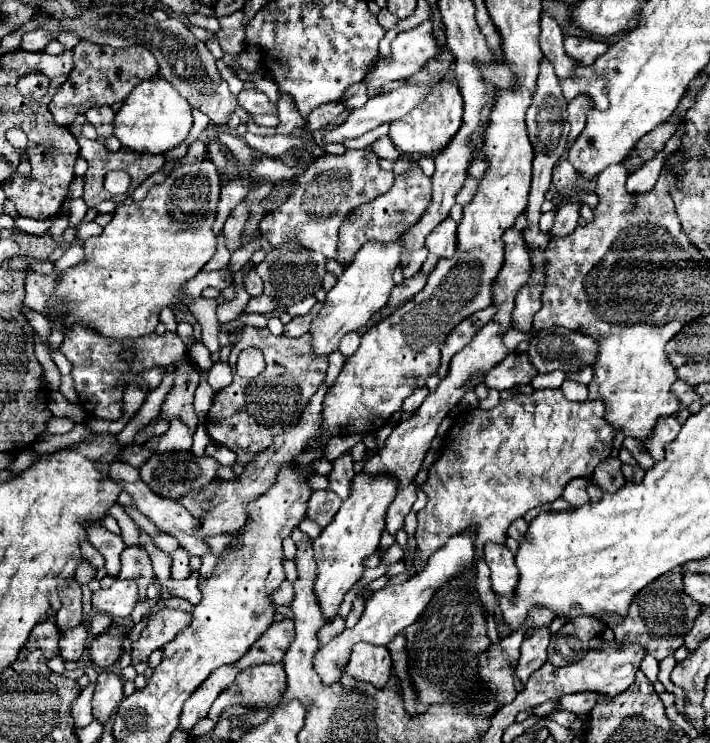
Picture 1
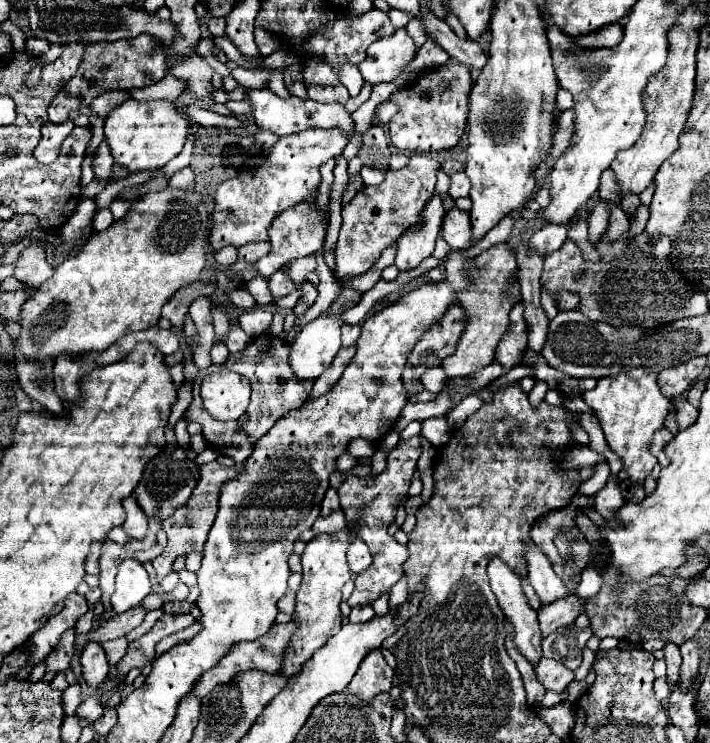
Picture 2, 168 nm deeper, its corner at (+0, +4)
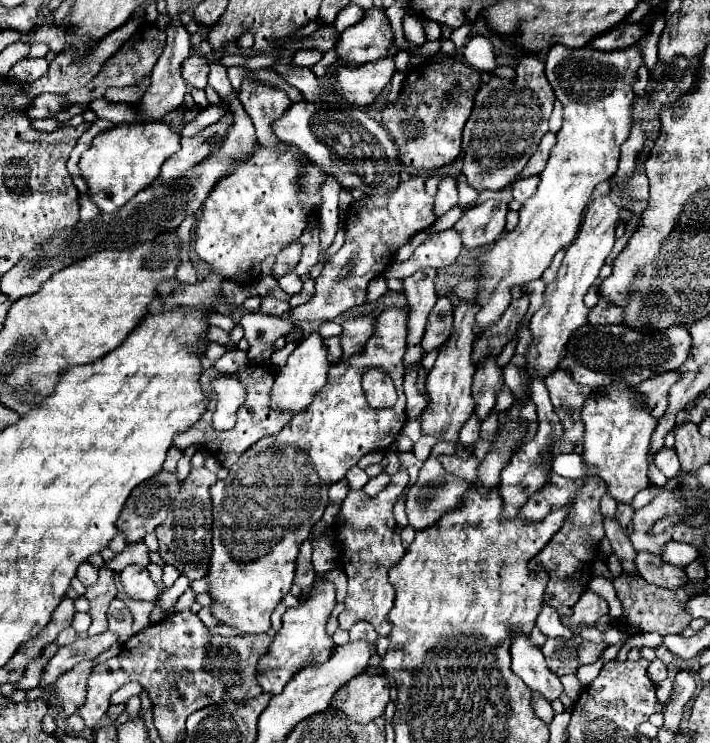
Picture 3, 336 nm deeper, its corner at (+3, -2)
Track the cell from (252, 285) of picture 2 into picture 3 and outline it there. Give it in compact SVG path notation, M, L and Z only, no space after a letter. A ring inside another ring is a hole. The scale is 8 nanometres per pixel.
M264 296L262 298L262 304L260 304L260 312L264 314L270 314L270 316L282 316L284 312L290 310L290 304L288 302L280 302L272 296Z

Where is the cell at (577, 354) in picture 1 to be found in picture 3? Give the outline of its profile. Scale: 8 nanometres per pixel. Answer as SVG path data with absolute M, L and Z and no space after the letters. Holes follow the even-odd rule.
M584 324L580 332L572 334L568 344L566 344L566 354L560 360L558 368L568 370L572 374L572 380L590 388L600 388L600 386L610 386L616 380L624 380L630 386L638 386L640 382L664 374L668 370L678 370L688 358L692 356L692 336L686 326L670 326L666 330L634 330L630 326L618 324L618 326L592 326Z

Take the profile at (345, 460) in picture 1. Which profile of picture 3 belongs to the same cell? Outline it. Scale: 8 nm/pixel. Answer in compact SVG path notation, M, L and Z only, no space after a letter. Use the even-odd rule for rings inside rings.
M400 468L394 476L390 486L386 486L374 498L362 492L348 492L346 500L342 502L342 520L338 526L338 540L342 548L342 562L358 562L356 566L342 566L348 574L348 594L346 594L346 608L338 616L340 628L350 630L350 626L358 620L368 620L380 636L388 636L392 630L392 622L388 620L388 612L394 606L394 584L388 578L388 570L400 562L404 556L404 548L400 536L394 532L396 520L392 514L398 496L408 486L408 472Z

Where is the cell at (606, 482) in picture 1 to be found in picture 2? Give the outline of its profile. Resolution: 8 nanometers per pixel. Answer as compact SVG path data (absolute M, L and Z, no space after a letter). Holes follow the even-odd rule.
M611 476L607 486L597 492L595 496L595 510L605 518L605 520L611 520L611 516L615 516L615 512L625 504L623 496L621 496L621 488L619 488L619 482Z

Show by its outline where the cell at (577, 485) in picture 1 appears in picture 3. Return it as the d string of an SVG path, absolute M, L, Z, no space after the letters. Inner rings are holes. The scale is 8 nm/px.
M575 453L557 455L553 459L552 471L570 479L583 478L588 473L597 471L596 467L587 466L583 461L578 460L578 464L576 464L575 458Z

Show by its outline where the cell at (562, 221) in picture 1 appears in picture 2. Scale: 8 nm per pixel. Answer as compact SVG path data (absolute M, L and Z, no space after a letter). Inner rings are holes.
M547 224L531 236L529 248L533 248L541 258L545 258L547 254L559 250L565 240L567 240L567 224L563 224L563 226Z

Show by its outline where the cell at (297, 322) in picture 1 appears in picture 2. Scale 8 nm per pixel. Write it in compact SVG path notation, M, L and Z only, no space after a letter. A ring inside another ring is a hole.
M305 282L305 284L301 286L301 292L303 292L303 296L299 298L297 306L293 308L295 316L301 316L301 314L315 302L315 298L317 298L317 288L315 288L311 282Z

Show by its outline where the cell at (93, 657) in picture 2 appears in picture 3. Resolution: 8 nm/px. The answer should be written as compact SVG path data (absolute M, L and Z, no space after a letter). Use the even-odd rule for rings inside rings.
M86 660L86 662L76 664L72 670L64 672L56 680L54 688L56 688L58 700L62 702L62 708L64 708L62 716L72 716L78 710L78 706L84 702L86 682L88 682L88 676L90 676L92 668L94 668L94 662Z

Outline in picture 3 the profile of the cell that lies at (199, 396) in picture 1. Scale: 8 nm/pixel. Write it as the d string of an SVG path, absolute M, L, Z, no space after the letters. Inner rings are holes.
M216 326L208 328L208 340L218 342L218 344L224 344L224 347L226 347L228 351L237 349L237 344L232 344L232 342L230 342L228 332L220 330L220 328L216 328Z

